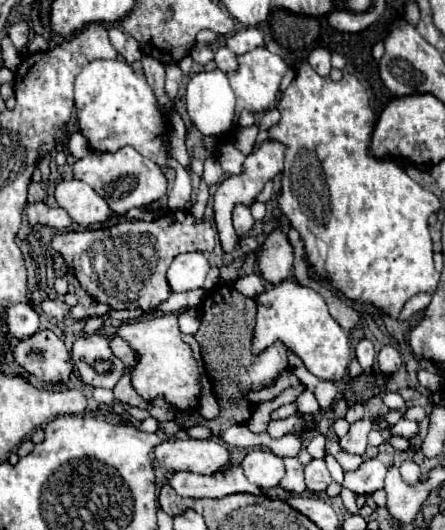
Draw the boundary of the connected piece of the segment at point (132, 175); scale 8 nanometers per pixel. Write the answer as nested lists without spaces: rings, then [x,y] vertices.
[[[123,147],[117,153],[95,153],[89,151],[87,157],[77,159],[73,165],[73,175],[79,181],[89,183],[111,207],[111,211],[119,217],[125,217],[125,213],[133,207],[145,209],[157,201],[161,201],[167,193],[167,177],[163,173],[163,169],[143,157],[141,153],[137,153],[131,147]]]

